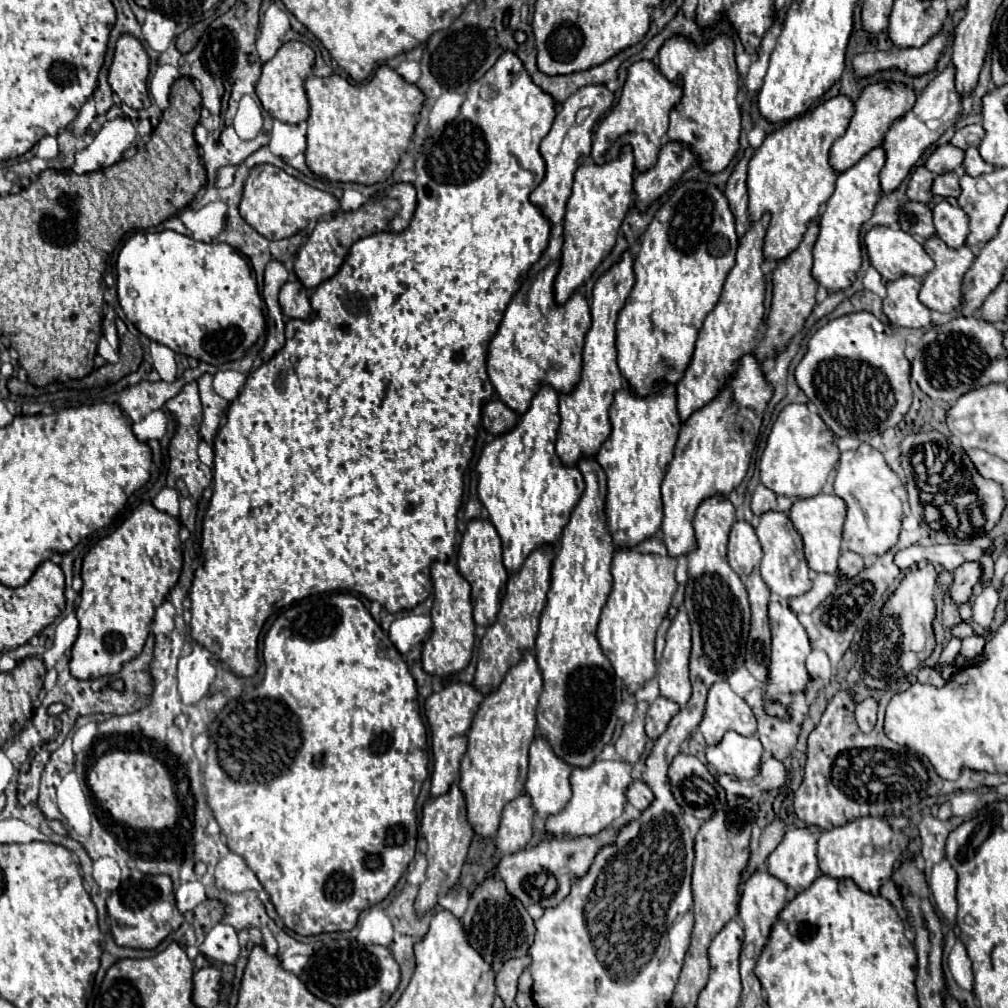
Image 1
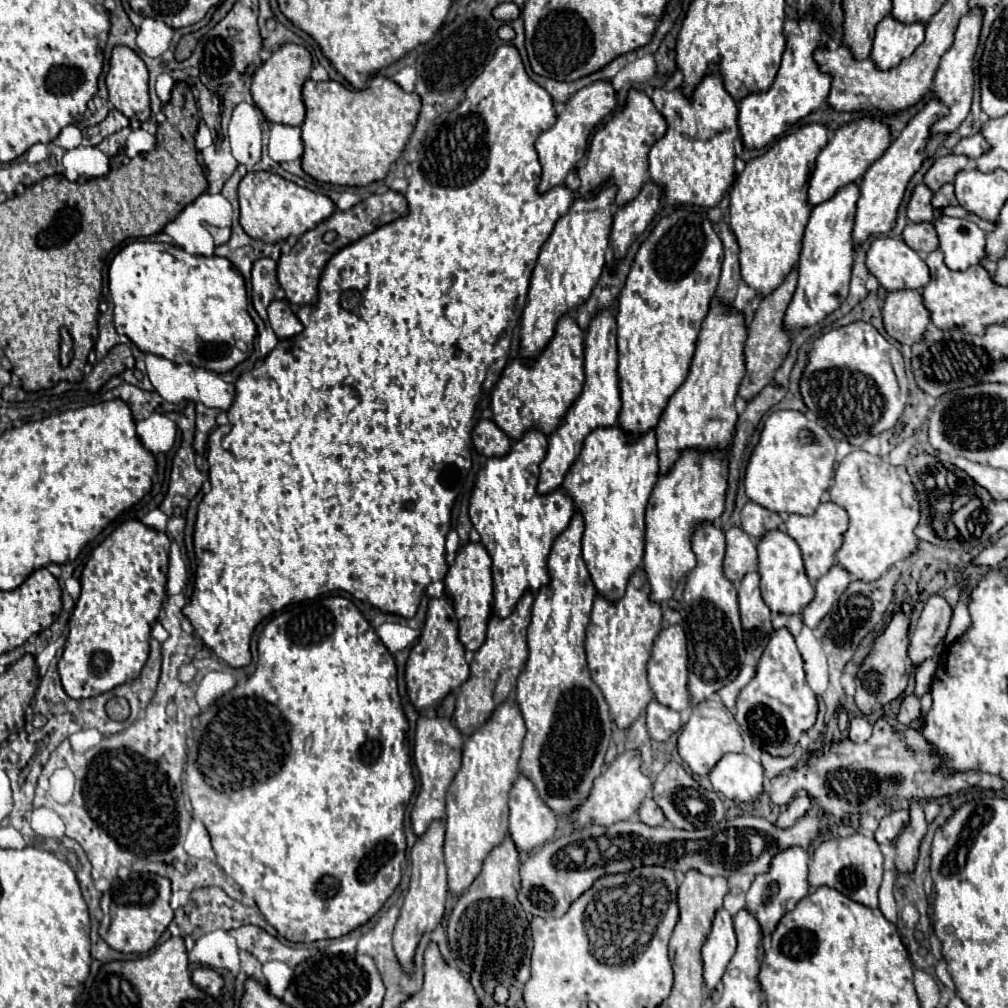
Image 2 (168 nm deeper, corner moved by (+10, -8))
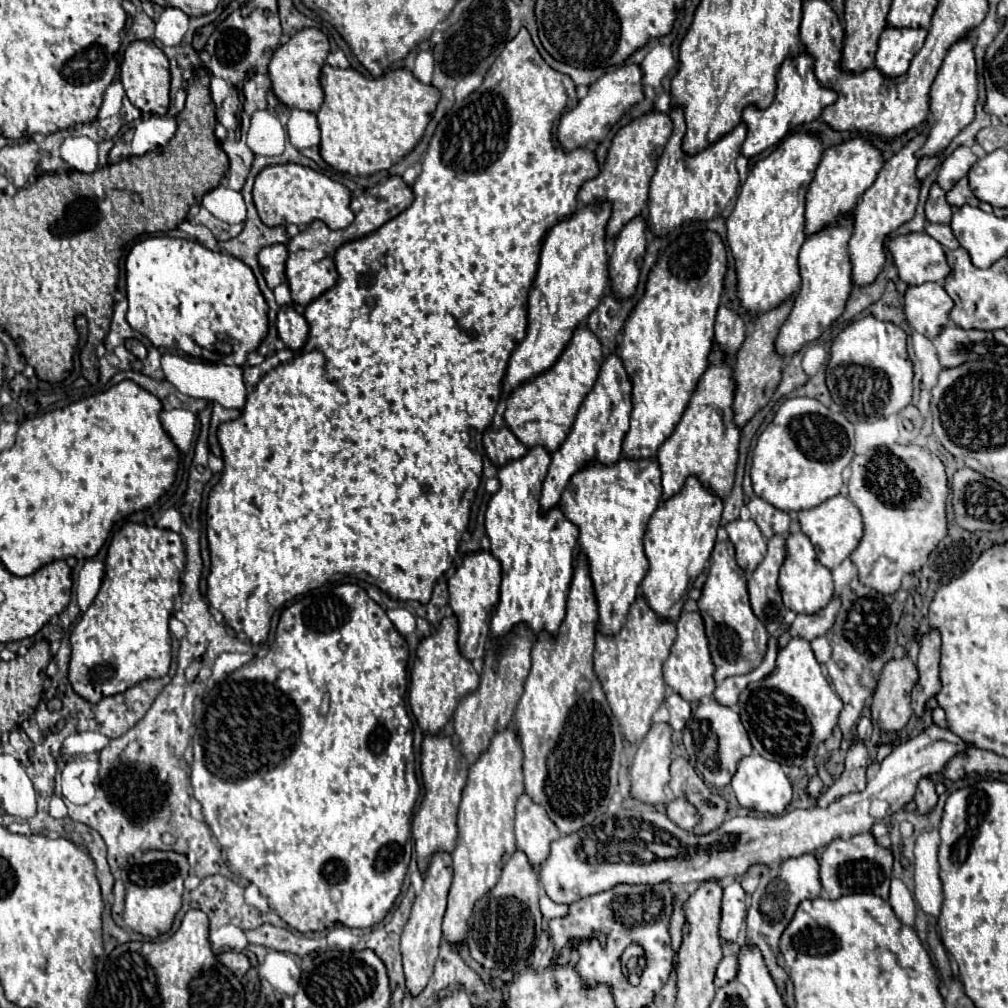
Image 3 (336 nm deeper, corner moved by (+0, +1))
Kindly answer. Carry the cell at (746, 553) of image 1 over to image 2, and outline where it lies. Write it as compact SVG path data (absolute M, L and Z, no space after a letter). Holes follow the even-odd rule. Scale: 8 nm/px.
M735 526L725 532L725 540L727 554L723 570L731 582L739 582L745 576L745 572L749 572L749 568L757 568L757 548L751 536Z

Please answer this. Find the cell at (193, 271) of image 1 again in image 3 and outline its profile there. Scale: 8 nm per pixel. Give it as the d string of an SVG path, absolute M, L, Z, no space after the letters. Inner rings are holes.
M147 237L133 245L125 261L127 279L127 323L143 333L157 349L175 347L191 357L199 357L209 363L243 365L247 355L259 347L267 335L267 303L259 291L257 279L243 261L211 251L197 241L173 239L173 237Z

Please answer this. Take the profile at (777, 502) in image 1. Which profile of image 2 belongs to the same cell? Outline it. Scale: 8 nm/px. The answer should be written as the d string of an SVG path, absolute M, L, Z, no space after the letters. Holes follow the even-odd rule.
M747 502L741 510L741 524L743 530L755 538L763 538L767 532L777 530L781 526L781 516L755 504L755 502Z

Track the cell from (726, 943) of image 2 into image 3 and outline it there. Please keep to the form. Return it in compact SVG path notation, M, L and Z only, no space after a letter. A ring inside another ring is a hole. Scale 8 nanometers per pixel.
M735 881L723 889L719 935L725 943L735 943L739 939L739 933L745 925L745 915L747 915L747 895Z

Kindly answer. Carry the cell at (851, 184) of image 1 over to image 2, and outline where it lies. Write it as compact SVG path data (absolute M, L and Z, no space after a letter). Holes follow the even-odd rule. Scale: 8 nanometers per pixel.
M857 184L841 188L831 200L811 210L797 266L797 290L783 320L785 330L793 332L821 322L847 298L853 266L853 238L849 236L849 228L853 228L853 204L857 204Z

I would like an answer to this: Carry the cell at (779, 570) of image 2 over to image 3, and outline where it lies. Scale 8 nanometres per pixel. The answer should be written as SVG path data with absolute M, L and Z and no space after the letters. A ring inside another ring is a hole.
M801 531L789 533L785 537L785 549L787 549L787 557L779 571L779 589L781 589L785 607L795 613L817 613L819 609L823 609L829 603L829 599L835 593L831 571L827 567L823 567L819 563L819 559L815 559L817 551L811 545L809 537Z

